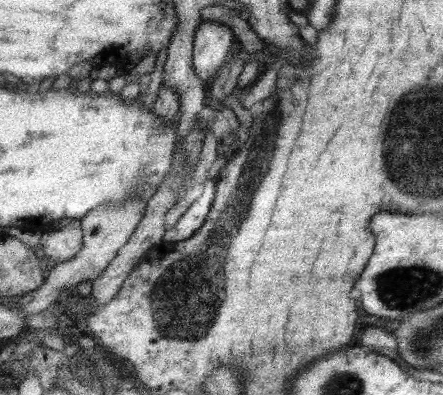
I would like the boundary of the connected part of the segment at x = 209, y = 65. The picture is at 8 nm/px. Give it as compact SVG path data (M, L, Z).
M202 20L195 28L192 47L192 68L200 82L214 77L232 45L232 28L218 21Z

